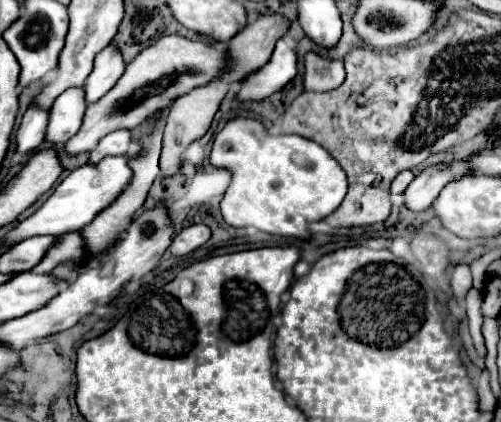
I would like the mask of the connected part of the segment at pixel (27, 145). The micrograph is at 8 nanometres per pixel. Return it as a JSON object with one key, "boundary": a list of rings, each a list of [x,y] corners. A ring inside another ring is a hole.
{"boundary":[[[31,104],[17,130],[17,150],[29,154],[35,148],[39,148],[39,144],[45,140],[47,124],[49,124],[49,108]]]}

